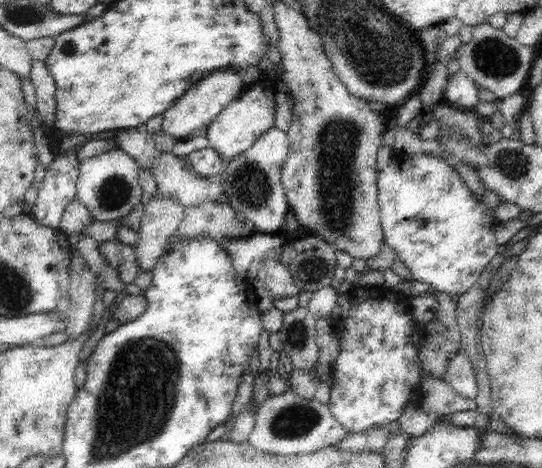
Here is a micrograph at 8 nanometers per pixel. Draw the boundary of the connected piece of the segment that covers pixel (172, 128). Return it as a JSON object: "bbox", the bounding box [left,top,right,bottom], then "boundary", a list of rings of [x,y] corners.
{"bbox":[162,68,244,140],"boundary":[[[227,68],[205,75],[164,113],[162,132],[166,136],[181,140],[201,128],[206,128],[230,104],[230,101],[233,101],[243,91],[242,72],[244,70],[238,70],[238,68]]]}

